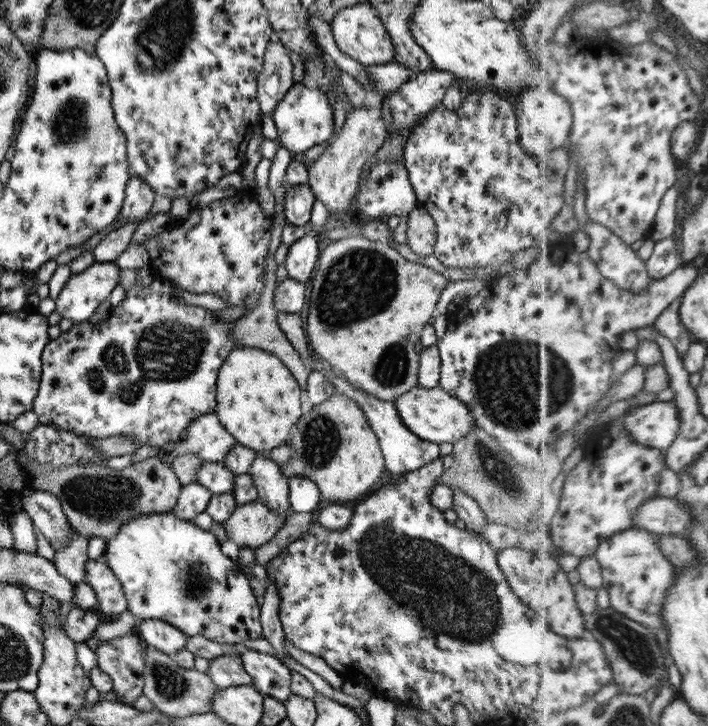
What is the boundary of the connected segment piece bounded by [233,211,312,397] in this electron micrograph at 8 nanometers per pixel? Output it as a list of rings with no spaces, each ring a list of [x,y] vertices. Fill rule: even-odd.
[[[275,211],[275,215],[273,217],[272,223],[272,231],[271,231],[271,241],[270,241],[270,252],[268,254],[268,258],[266,258],[266,272],[264,273],[264,290],[262,294],[260,294],[260,298],[258,304],[247,312],[244,316],[240,317],[233,326],[233,338],[235,338],[235,342],[237,342],[237,348],[246,348],[246,347],[254,347],[260,348],[262,350],[266,350],[268,352],[274,353],[279,359],[288,367],[290,373],[292,373],[292,377],[296,379],[298,385],[300,386],[300,394],[304,397],[308,394],[308,376],[312,373],[310,369],[307,369],[304,365],[303,361],[300,362],[301,358],[296,349],[292,347],[290,341],[286,339],[286,335],[280,329],[277,323],[276,316],[276,308],[273,305],[274,291],[276,285],[276,270],[278,264],[274,259],[274,255],[282,243],[282,230],[285,225],[285,214],[280,211]]]

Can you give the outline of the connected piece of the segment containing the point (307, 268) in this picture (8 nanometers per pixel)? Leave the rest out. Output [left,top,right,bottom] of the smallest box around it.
[285,232,320,283]

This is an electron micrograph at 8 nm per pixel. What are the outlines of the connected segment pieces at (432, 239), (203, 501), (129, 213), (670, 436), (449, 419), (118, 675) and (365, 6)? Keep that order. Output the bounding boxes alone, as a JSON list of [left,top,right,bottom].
[[407,208,436,257],[172,482,212,521],[118,175,157,222],[625,400,683,450],[394,386,475,444],[96,632,144,706],[329,2,395,65]]

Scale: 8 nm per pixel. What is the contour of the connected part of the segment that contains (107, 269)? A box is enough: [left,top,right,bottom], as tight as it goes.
[55,261,120,323]

